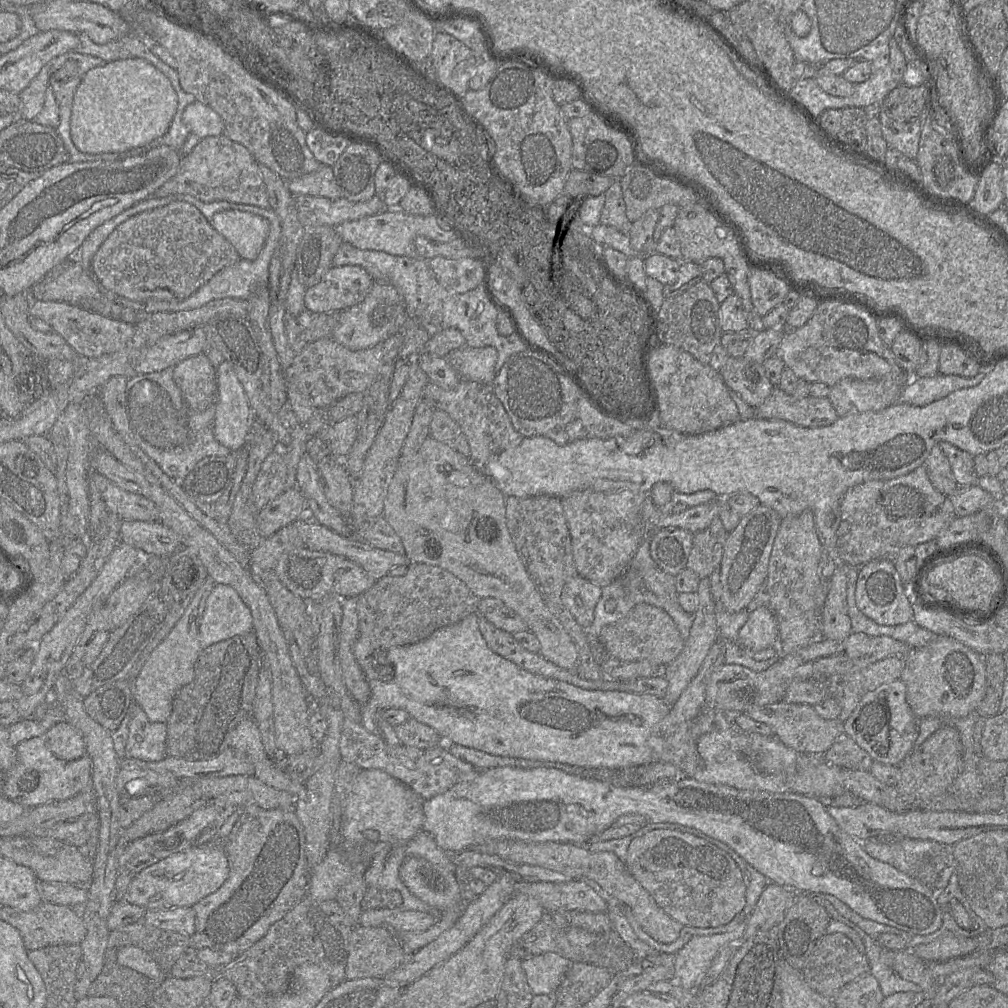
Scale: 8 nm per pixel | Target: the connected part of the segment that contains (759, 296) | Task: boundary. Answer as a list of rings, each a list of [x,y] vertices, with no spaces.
[[[750,265],[748,282],[752,304],[763,317],[775,306],[781,304],[790,288],[783,273],[772,265]]]

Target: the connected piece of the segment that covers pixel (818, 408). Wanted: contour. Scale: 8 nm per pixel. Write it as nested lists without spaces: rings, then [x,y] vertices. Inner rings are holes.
[[[777,386],[769,397],[755,408],[760,419],[781,419],[804,428],[821,428],[833,424],[838,415],[828,397],[796,398]]]

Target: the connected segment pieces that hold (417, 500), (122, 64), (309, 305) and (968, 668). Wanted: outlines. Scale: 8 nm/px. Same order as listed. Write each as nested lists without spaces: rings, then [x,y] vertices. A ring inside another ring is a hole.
[[[434,409],[429,436],[410,461],[399,461],[384,500],[383,516],[400,537],[410,562],[425,563],[452,573],[477,597],[502,601],[521,616],[539,640],[538,653],[565,670],[575,670],[578,650],[559,619],[547,608],[515,548],[507,529],[505,495],[469,459],[468,440],[456,421],[445,411]]]
[[[141,58],[106,62],[88,71],[74,94],[70,134],[75,146],[87,154],[121,152],[145,146],[168,130],[177,109],[177,95],[161,71]]]
[[[332,266],[317,284],[306,288],[306,310],[312,313],[342,311],[361,302],[373,283],[370,274],[359,266]]]
[[[937,635],[929,644],[909,651],[901,680],[906,685],[907,702],[919,720],[940,716],[954,721],[978,709],[986,694],[986,665],[982,654],[954,638]]]

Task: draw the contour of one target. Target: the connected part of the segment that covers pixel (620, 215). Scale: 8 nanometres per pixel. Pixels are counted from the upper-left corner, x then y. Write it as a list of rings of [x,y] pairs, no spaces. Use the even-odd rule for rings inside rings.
[[[615,180],[603,194],[605,203],[600,214],[600,224],[611,226],[623,234],[628,234],[632,223],[625,214],[620,180]]]

